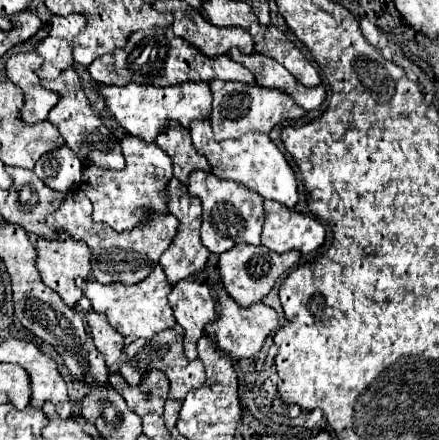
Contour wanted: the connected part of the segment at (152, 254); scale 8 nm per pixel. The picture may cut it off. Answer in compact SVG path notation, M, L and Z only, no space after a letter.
M76 189L74 193L68 193L62 201L62 205L46 217L46 225L50 229L64 229L68 231L74 239L84 241L90 251L92 251L92 273L90 277L100 281L100 283L124 283L124 285L134 285L142 279L148 277L148 273L158 265L160 255L168 249L176 227L178 219L174 219L170 213L150 213L148 221L142 221L138 227L118 233L110 229L104 223L96 223L92 219L92 201L86 197L86 193L80 193Z

